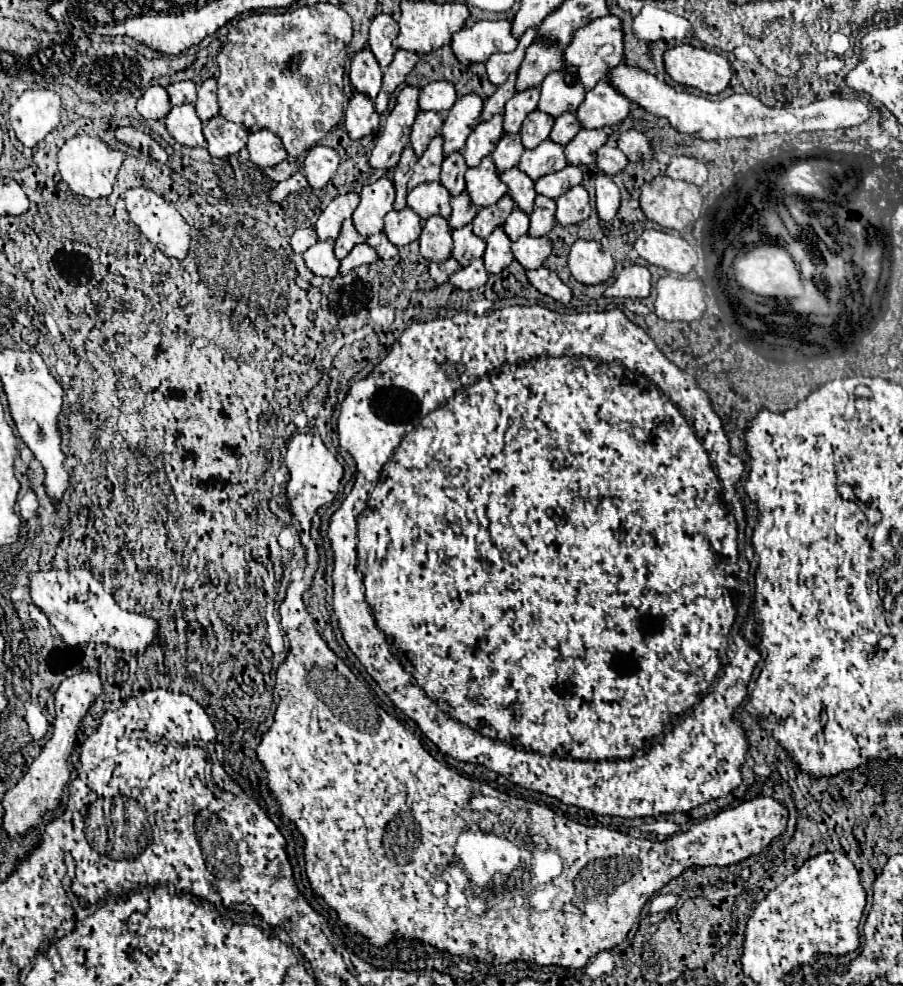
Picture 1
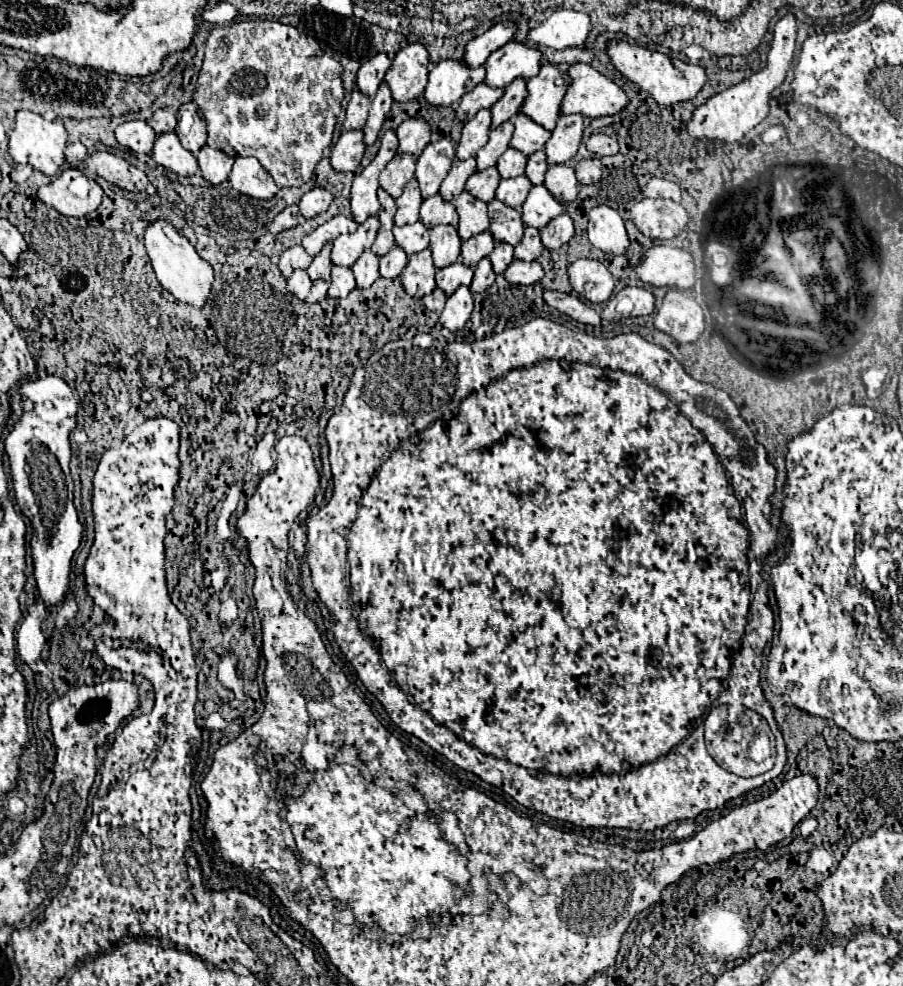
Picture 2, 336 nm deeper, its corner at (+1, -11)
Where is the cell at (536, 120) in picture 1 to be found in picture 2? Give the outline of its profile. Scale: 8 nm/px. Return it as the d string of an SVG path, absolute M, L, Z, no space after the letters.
M507 149L499 161L497 161L497 171L503 179L509 179L509 177L519 177L525 173L525 163L527 163L527 157L517 151L517 149Z

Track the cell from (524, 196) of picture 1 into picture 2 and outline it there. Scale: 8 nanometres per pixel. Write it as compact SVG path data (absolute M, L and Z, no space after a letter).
M493 199L489 205L489 219L491 219L491 235L495 241L503 241L509 245L517 245L523 237L523 221L517 209L507 207L505 203Z

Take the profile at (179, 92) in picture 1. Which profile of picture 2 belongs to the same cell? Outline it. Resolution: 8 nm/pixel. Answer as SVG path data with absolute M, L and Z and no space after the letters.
M165 107L165 109L157 109L153 113L153 117L147 121L157 135L163 135L163 133L171 133L177 125L177 111L173 107Z

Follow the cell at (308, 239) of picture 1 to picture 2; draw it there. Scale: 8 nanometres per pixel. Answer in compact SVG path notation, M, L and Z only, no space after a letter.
M301 245L289 247L279 257L279 271L283 277L289 277L295 269L307 269L311 265L311 257L305 253Z

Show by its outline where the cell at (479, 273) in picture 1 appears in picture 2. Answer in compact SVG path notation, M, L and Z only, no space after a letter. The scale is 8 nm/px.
M461 285L447 299L447 305L439 315L439 323L441 323L441 327L445 327L449 331L461 331L465 327L465 323L469 321L471 311L473 311L473 295L471 295L469 287Z

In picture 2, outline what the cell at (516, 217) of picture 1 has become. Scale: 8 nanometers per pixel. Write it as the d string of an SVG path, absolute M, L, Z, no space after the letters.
M497 243L493 253L489 255L489 261L491 261L495 273L503 273L509 267L509 263L513 261L513 245Z

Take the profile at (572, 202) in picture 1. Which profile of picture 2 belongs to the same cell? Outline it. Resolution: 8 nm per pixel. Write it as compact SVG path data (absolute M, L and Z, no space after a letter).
M567 213L551 219L551 223L547 223L547 227L539 231L541 241L547 249L561 249L573 237L573 233L575 233L573 221Z

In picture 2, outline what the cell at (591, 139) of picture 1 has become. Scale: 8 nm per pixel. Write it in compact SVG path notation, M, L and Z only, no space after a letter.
M551 165L547 169L543 185L563 205L575 201L575 197L579 193L579 181L575 177L575 171L569 165Z

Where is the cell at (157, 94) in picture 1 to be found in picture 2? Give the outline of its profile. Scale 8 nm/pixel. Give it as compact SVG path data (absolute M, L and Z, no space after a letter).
M127 121L115 129L117 141L135 153L149 153L155 143L155 131L147 121Z

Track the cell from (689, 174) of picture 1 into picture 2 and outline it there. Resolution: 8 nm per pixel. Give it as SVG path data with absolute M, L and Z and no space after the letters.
M653 177L653 179L647 183L647 187L643 189L643 197L661 197L661 199L681 201L681 189L679 189L679 185L673 183L673 181Z

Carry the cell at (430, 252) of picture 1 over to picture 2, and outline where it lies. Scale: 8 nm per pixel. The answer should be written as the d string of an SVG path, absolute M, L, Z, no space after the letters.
M429 249L419 251L409 257L409 263L401 275L403 289L411 297L421 299L423 295L429 295L435 289L435 273L437 273L437 269L433 265L431 251Z

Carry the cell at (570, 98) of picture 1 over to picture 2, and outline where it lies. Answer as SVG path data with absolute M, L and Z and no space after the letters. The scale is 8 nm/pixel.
M523 113L513 115L511 117L515 131L513 131L513 139L511 139L511 147L515 147L517 151L521 151L523 155L533 155L535 151L543 149L547 139L551 137L551 133L543 127L539 127L535 121L527 119Z

